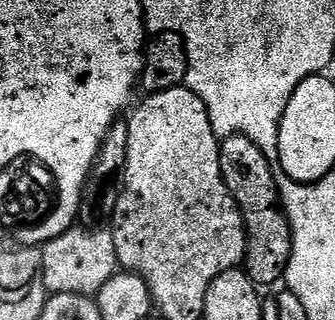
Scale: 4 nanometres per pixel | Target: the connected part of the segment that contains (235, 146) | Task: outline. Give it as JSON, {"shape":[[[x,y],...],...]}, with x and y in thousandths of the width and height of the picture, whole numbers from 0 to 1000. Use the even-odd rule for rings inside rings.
{"shape":[[[699,419],[687,431],[660,434],[657,444],[657,538],[669,550],[669,575],[681,575],[681,600],[693,600],[693,613],[704,625],[704,638],[716,650],[722,666],[722,684],[734,703],[734,813],[728,822],[728,841],[737,856],[743,856],[758,891],[773,900],[791,900],[791,894],[806,894],[815,881],[839,884],[854,866],[854,841],[860,838],[860,813],[872,800],[872,738],[866,734],[866,703],[854,684],[854,666],[842,656],[842,619],[830,606],[830,556],[824,553],[824,531],[818,544],[821,522],[812,516],[809,497],[788,488],[788,475],[776,475],[776,463],[764,463],[764,450],[752,450],[752,438],[740,438],[722,419]]]}

